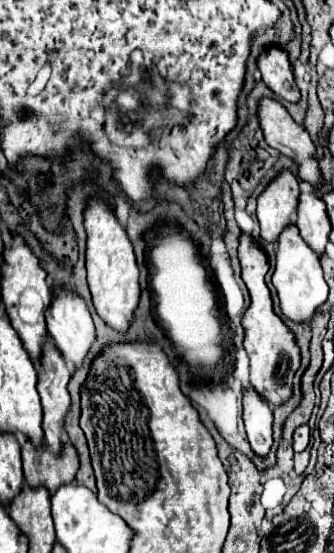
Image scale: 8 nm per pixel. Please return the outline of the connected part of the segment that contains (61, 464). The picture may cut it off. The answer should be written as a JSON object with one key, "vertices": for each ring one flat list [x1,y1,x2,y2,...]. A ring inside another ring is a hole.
{"vertices":[[24,441,22,465,24,465,24,479,28,487,32,489,46,487,48,493,54,495,58,487,74,481,78,471,78,455,70,441,64,443,62,455,50,453,46,445,34,447,32,443]]}

